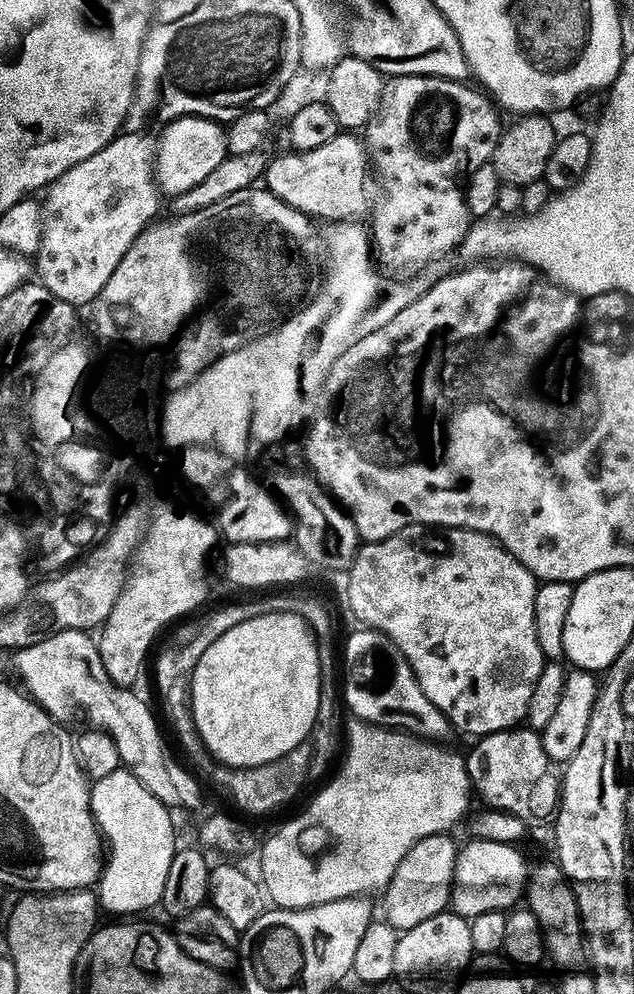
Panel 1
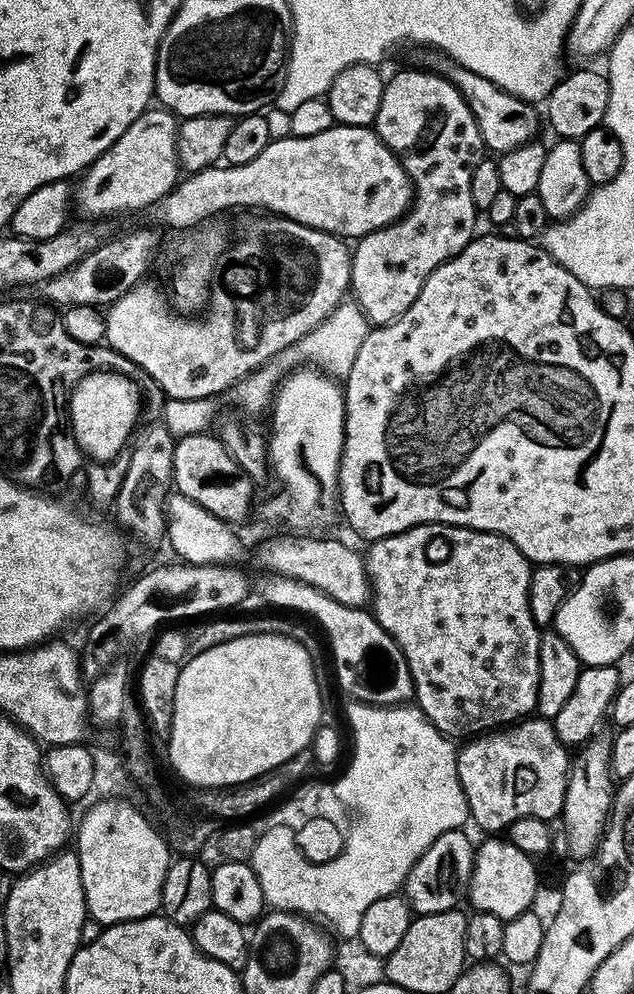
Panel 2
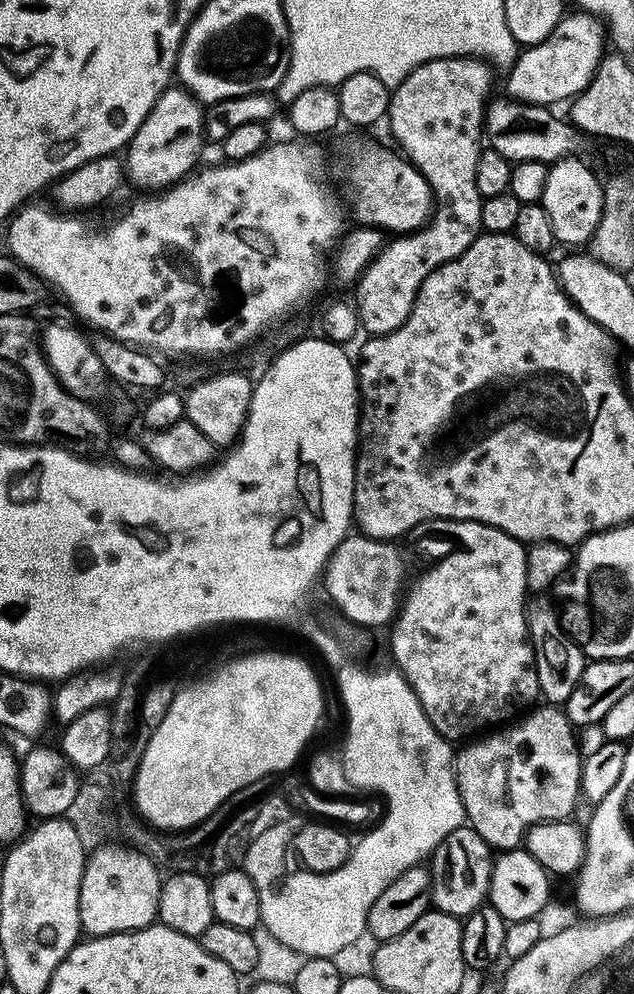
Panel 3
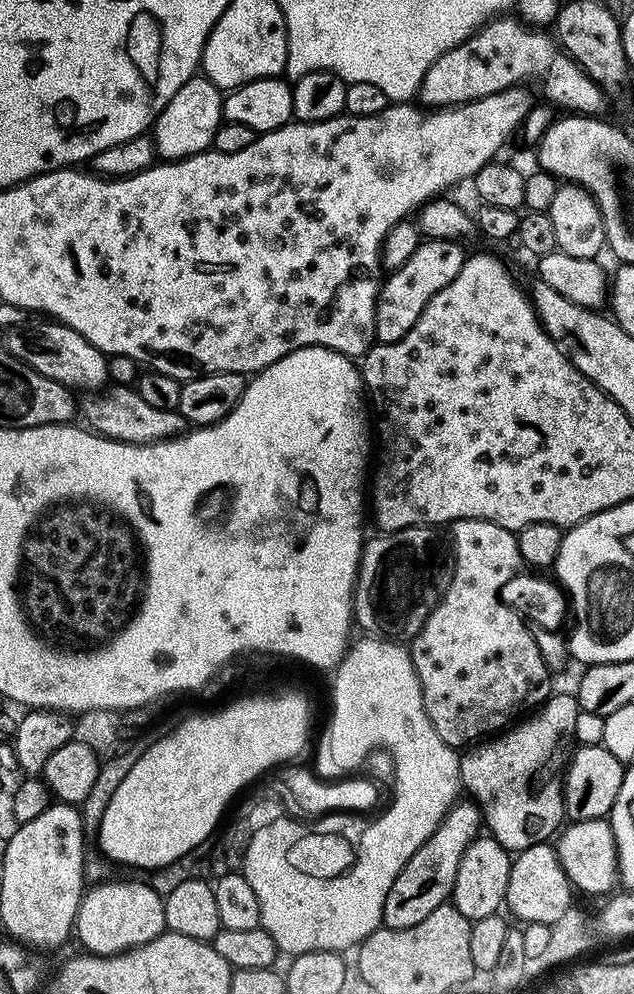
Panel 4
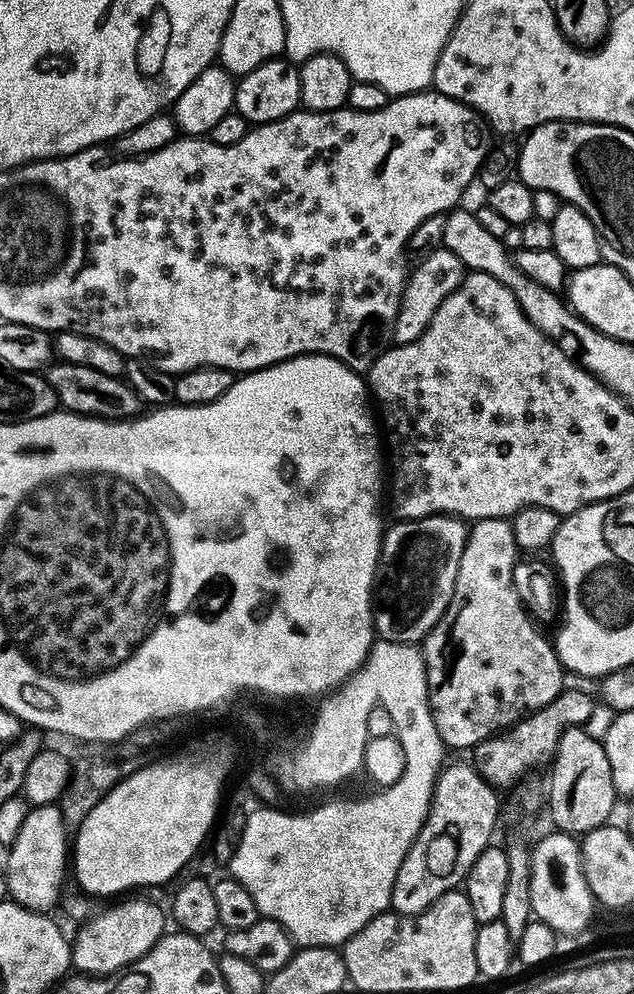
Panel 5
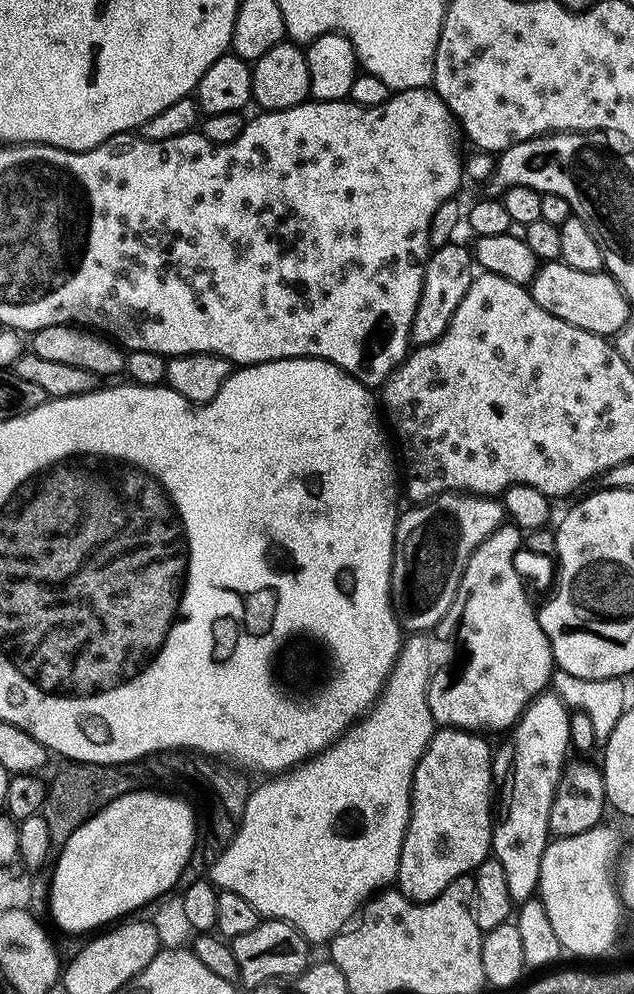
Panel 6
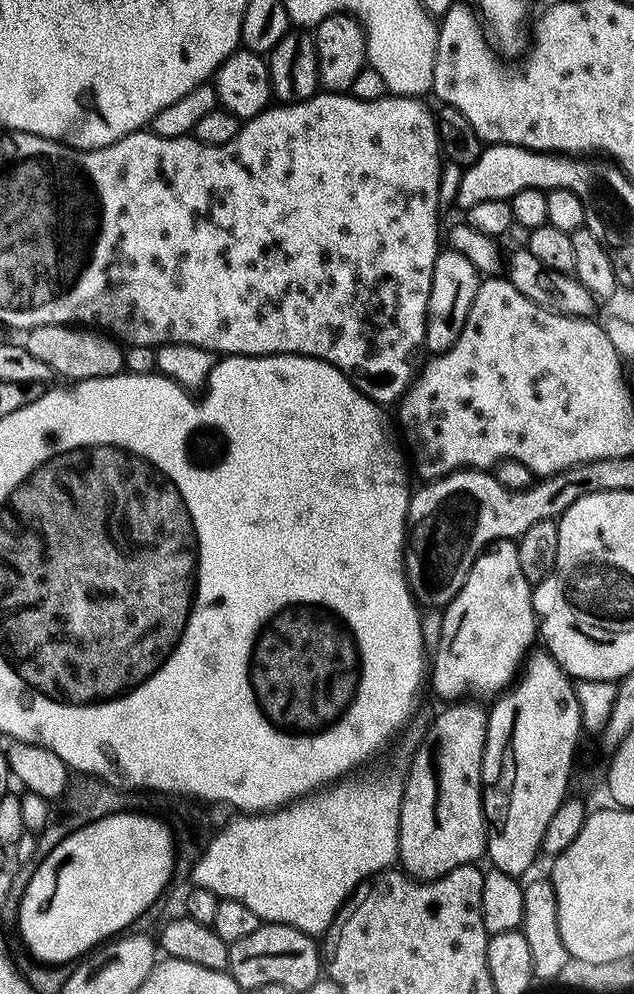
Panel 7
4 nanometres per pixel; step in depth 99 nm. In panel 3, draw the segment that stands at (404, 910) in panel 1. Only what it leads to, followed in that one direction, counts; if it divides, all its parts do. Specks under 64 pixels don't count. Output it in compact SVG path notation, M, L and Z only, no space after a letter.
M469 826L455 828L436 847L430 857L431 907L438 912L445 912L457 918L463 918L478 910L488 900L490 890L490 874L494 851L484 841L480 832Z

